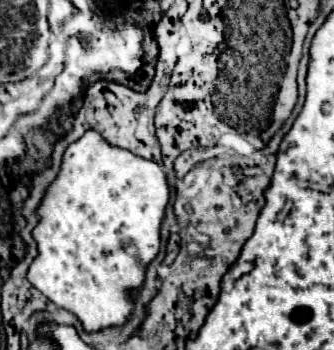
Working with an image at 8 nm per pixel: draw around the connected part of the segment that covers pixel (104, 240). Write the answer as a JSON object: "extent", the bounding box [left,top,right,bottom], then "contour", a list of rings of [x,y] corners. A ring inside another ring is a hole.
{"extent":[27,128,169,332],"contour":[[[93,128],[85,130],[77,142],[65,148],[61,170],[35,210],[41,218],[31,232],[37,242],[37,258],[27,270],[27,280],[59,308],[73,312],[85,324],[87,332],[121,326],[131,316],[133,296],[143,284],[145,266],[159,252],[159,226],[167,202],[169,186],[159,164],[133,156],[129,150],[111,146]]]}

